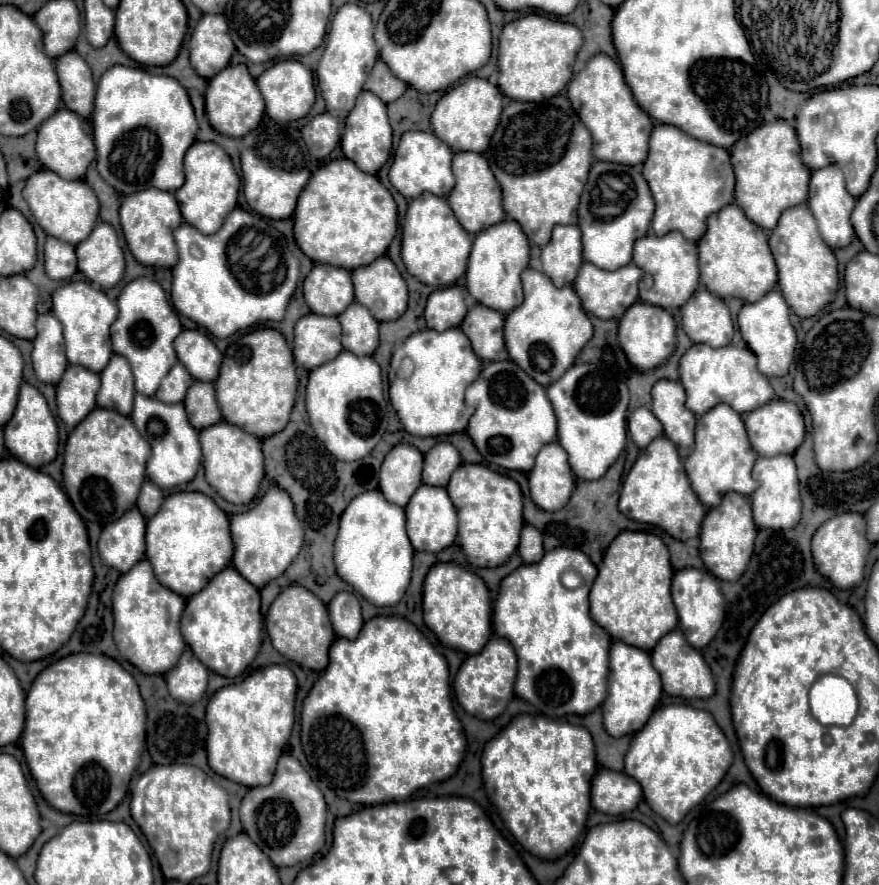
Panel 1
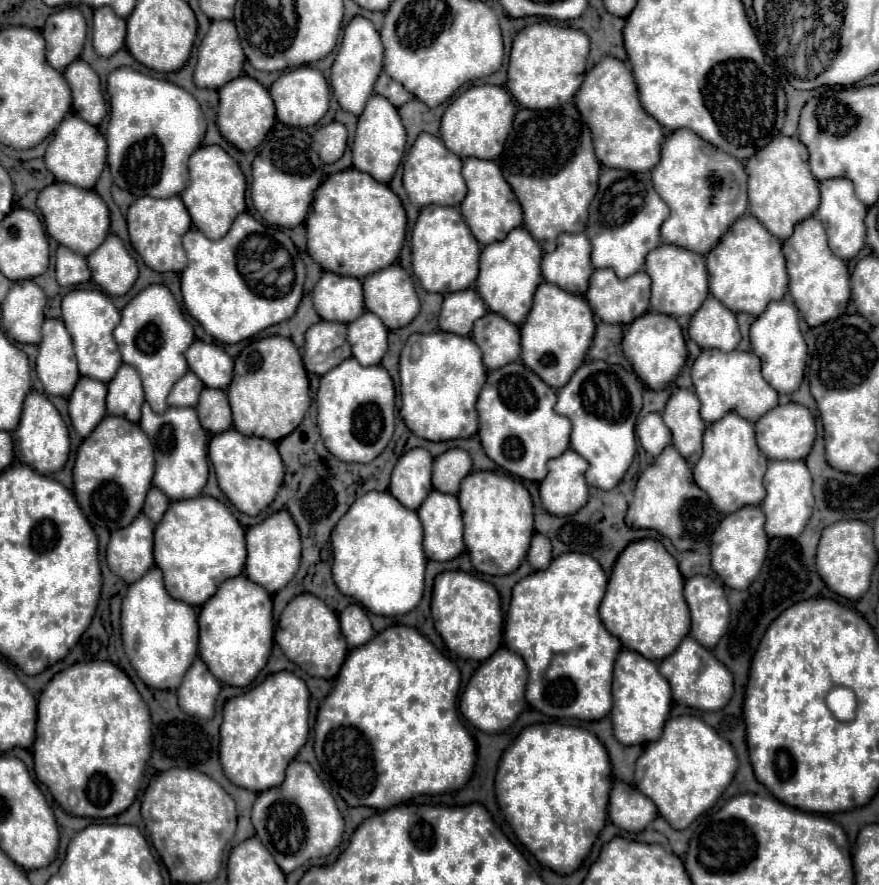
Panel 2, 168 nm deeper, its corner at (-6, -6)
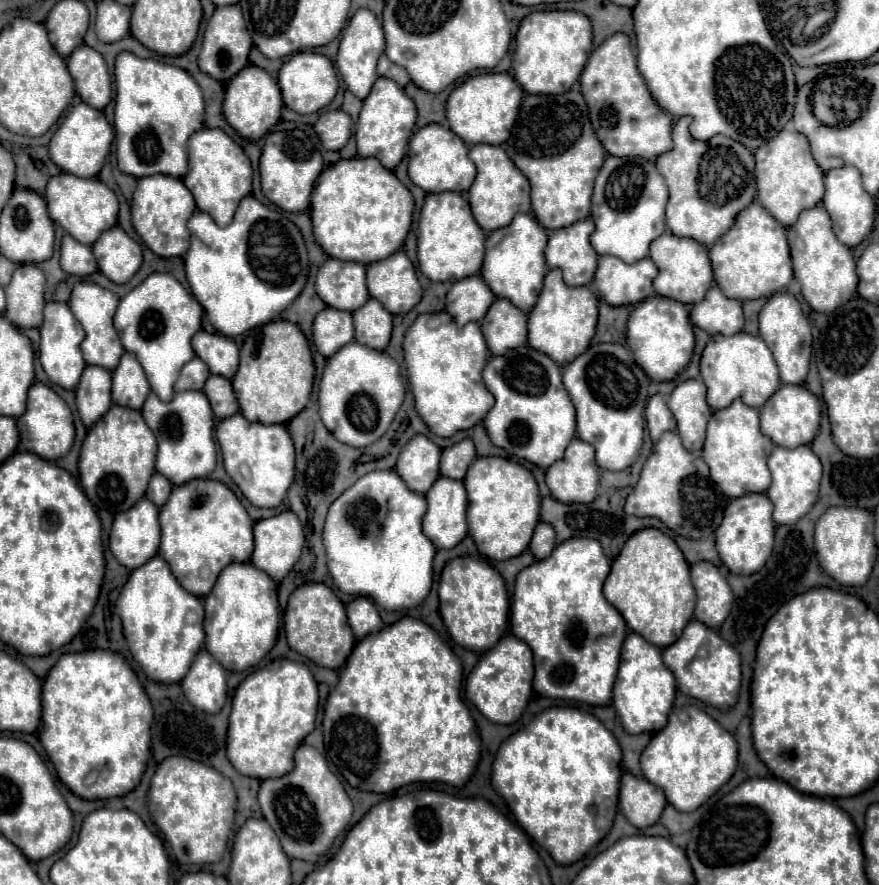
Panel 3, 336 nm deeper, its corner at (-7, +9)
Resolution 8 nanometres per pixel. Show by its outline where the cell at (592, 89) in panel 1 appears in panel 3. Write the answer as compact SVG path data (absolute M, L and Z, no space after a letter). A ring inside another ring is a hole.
M616 33L612 37L608 37L598 49L592 51L586 67L584 67L586 75L580 75L580 85L582 85L582 93L586 91L586 105L590 111L590 121L594 125L594 131L600 139L600 143L604 145L604 149L610 155L616 157L644 157L644 159L656 159L660 157L660 153L668 153L668 149L672 149L672 115L666 113L664 109L660 109L656 105L656 101L652 99L644 77L640 75L638 67L636 67L636 55L630 47L630 37L624 33Z

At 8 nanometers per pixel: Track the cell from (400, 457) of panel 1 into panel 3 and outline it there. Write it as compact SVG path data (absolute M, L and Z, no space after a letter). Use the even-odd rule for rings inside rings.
M416 435L402 449L396 463L396 473L404 479L408 489L426 493L440 477L440 453L440 447L434 445L428 437Z

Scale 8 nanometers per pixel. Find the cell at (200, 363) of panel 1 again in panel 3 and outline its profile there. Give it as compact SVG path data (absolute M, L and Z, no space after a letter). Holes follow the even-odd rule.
M198 331L192 339L196 355L210 367L212 375L232 379L238 369L238 345L224 335L215 332Z

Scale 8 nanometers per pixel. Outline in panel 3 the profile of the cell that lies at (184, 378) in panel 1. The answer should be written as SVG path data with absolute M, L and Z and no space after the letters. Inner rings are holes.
M194 357L192 361L188 361L182 371L180 377L174 385L176 391L186 391L186 389L202 389L204 381L210 377L208 365L204 365L204 361L200 361L198 357Z

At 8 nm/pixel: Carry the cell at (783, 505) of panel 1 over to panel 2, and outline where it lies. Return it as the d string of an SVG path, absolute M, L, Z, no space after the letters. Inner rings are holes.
M771 460L767 472L763 476L763 484L767 490L765 500L761 502L761 510L765 512L765 532L769 538L783 536L783 538L797 538L803 530L807 520L813 512L813 492L811 492L811 474L803 460L799 462L785 462L785 460Z

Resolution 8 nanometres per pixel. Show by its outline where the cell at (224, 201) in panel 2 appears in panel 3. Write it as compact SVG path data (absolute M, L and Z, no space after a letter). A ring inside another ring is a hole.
M204 127L188 139L188 163L190 171L184 177L184 185L194 195L196 207L204 213L210 213L220 227L228 225L240 199L252 191L252 165L244 149L234 143L222 129Z

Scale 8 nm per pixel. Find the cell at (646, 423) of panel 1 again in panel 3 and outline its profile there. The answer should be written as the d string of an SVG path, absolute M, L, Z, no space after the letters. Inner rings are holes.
M654 395L648 401L648 405L646 405L646 425L648 425L648 433L650 433L654 443L660 439L662 433L676 429L676 421L672 417L672 411L668 409L662 395Z

